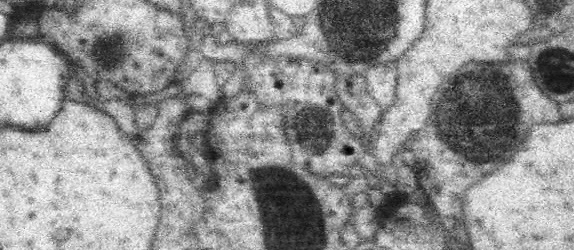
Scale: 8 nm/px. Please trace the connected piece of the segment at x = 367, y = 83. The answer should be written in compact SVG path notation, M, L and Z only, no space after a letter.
M388 62L388 64L380 64L376 68L367 68L363 72L362 81L364 81L364 87L370 93L370 95L376 98L376 102L386 108L390 104L390 100L394 98L394 84L396 84L396 66L394 62Z

